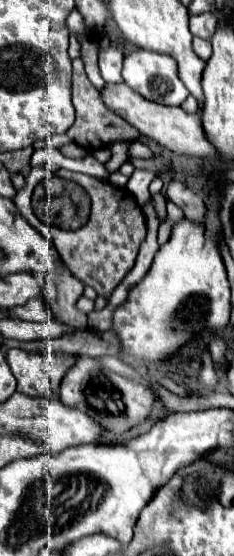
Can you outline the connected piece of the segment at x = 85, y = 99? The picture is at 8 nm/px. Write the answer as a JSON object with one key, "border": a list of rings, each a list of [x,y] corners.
{"border":[[[73,59],[73,105],[75,105],[75,113],[77,115],[75,115],[75,123],[69,127],[67,135],[71,137],[71,141],[75,141],[77,145],[81,145],[81,147],[85,147],[89,151],[99,149],[99,147],[107,147],[109,143],[113,143],[117,139],[135,141],[139,137],[139,133],[127,121],[123,121],[117,113],[113,113],[103,103],[99,91],[87,79],[81,59]]]}

